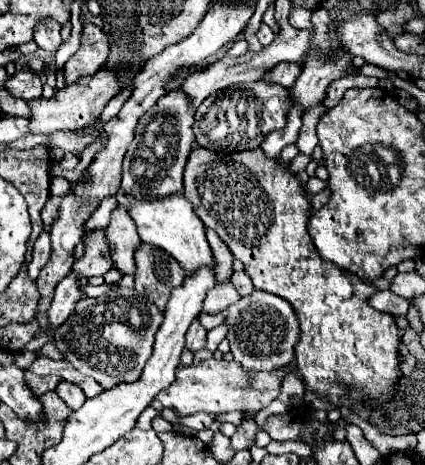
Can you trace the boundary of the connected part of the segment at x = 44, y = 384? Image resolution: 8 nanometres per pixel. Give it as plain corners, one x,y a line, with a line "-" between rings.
26,372
26,382
32,388
32,392
40,396
50,390
56,390
56,386
58,386
58,382
62,382
62,378
60,376
36,376
32,372

